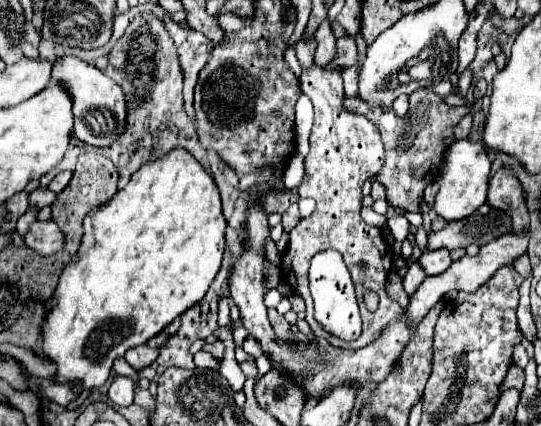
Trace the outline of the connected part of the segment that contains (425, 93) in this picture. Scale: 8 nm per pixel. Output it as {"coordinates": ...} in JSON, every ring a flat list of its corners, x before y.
{"coordinates":[[430,87,412,93,412,109,408,113,410,117,406,119,400,119,392,109,370,107,366,101,360,101,358,97,346,99,346,107,352,109,354,113,372,119,382,133,382,141,386,147,386,161,382,171,376,175,376,181,386,185,388,203,394,207,404,207,406,211,420,211,424,201,424,189,436,181,442,155,446,147,452,143,452,129,468,113,468,107,446,105]]}

